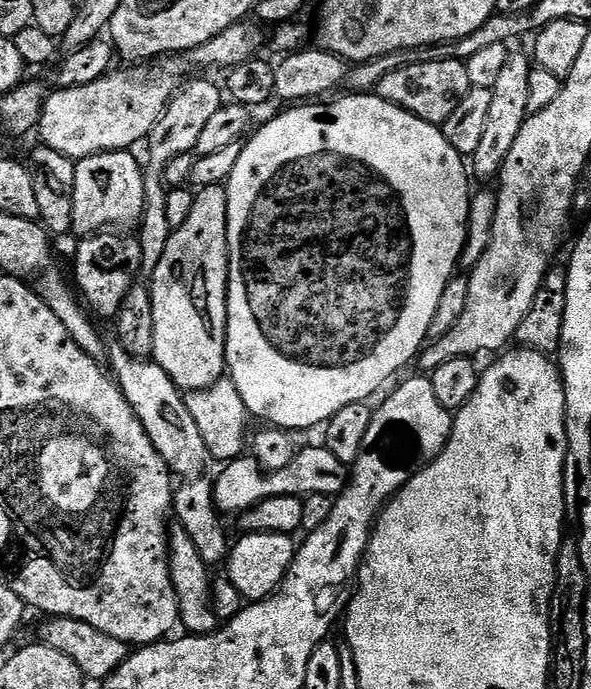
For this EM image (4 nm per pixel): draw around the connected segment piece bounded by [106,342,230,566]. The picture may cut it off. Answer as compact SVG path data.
M118 342L107 349L106 360L107 363L112 363L111 373L126 402L130 402L138 422L142 422L142 430L146 430L150 442L154 442L154 450L162 454L162 462L166 462L170 470L174 485L172 511L175 519L180 519L177 520L179 527L190 534L194 550L198 550L202 562L209 566L223 565L228 559L230 539L220 525L222 516L216 506L214 476L213 473L208 473L208 450L193 415L187 410L181 389L177 388L170 374L166 374L166 370L162 370L159 364L148 358L132 356L122 350Z

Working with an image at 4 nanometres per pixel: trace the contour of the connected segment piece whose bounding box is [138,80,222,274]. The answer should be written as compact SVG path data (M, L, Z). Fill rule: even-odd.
M192 80L184 89L177 91L168 102L168 108L158 118L158 122L152 127L148 135L146 147L148 147L147 171L151 174L144 178L144 212L140 216L138 225L138 239L142 246L141 269L150 274L162 262L162 254L166 254L166 242L170 242L173 228L166 215L166 198L169 189L163 179L164 170L174 163L182 154L195 153L198 146L198 138L210 126L210 118L218 114L222 107L222 88L211 84L208 80ZM221 96L221 100L220 100ZM152 172L156 176L152 176Z

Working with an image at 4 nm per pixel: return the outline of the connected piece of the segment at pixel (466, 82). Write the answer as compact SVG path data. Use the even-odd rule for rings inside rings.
M462 60L418 62L402 70L394 70L394 74L386 74L386 78L378 82L375 95L381 96L386 102L397 104L399 108L406 109L426 122L443 126L446 118L454 114L458 102L462 102L462 98L466 98L472 88L470 74L466 74L466 66Z

